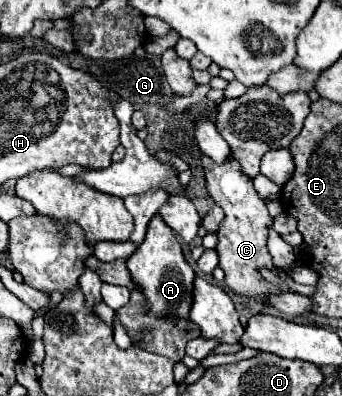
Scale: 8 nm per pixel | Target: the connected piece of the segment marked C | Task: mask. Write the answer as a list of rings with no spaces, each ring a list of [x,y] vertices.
[[[201,156],[201,162],[203,162],[203,168],[205,168],[207,192],[225,210],[225,220],[221,222],[221,226],[217,230],[219,242],[217,242],[217,248],[215,248],[217,254],[219,254],[219,268],[225,272],[225,284],[239,296],[251,296],[257,302],[261,302],[263,306],[271,306],[271,304],[267,304],[269,296],[281,294],[281,292],[293,292],[287,286],[275,286],[275,284],[267,282],[259,272],[261,268],[281,272],[273,264],[273,258],[267,250],[267,238],[269,238],[273,218],[267,212],[265,202],[257,196],[249,176],[245,176],[241,172],[241,168],[235,160],[225,162],[225,166],[217,166],[215,162],[209,162],[209,158]]]

